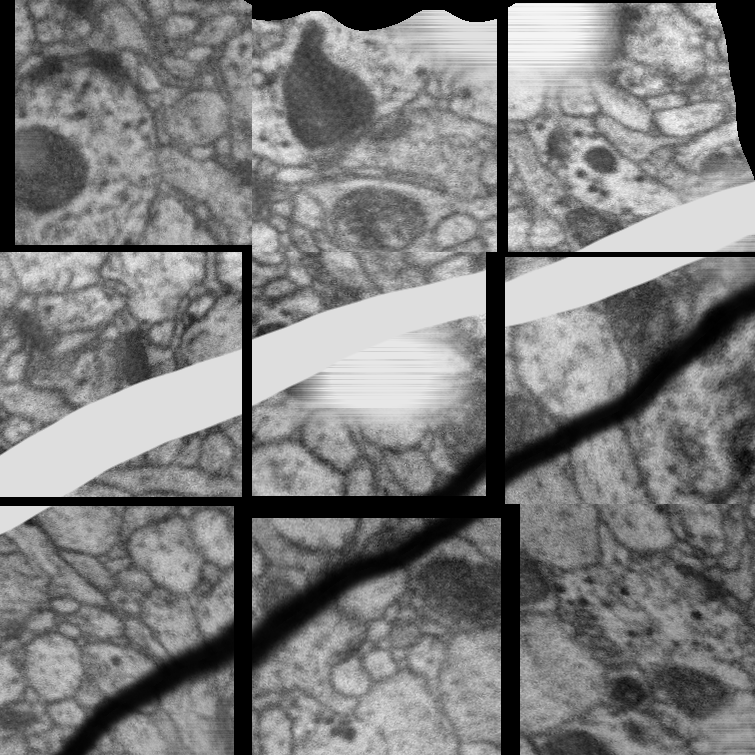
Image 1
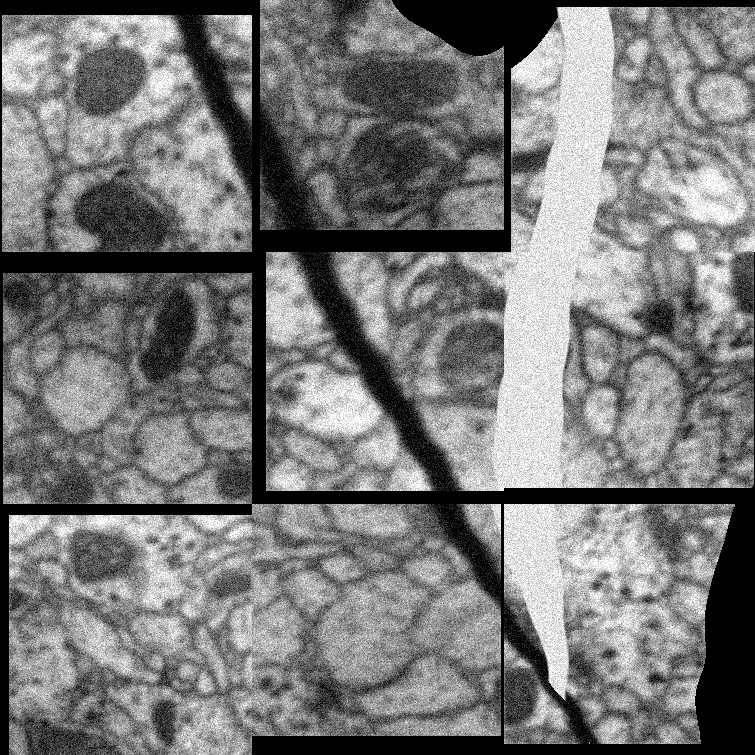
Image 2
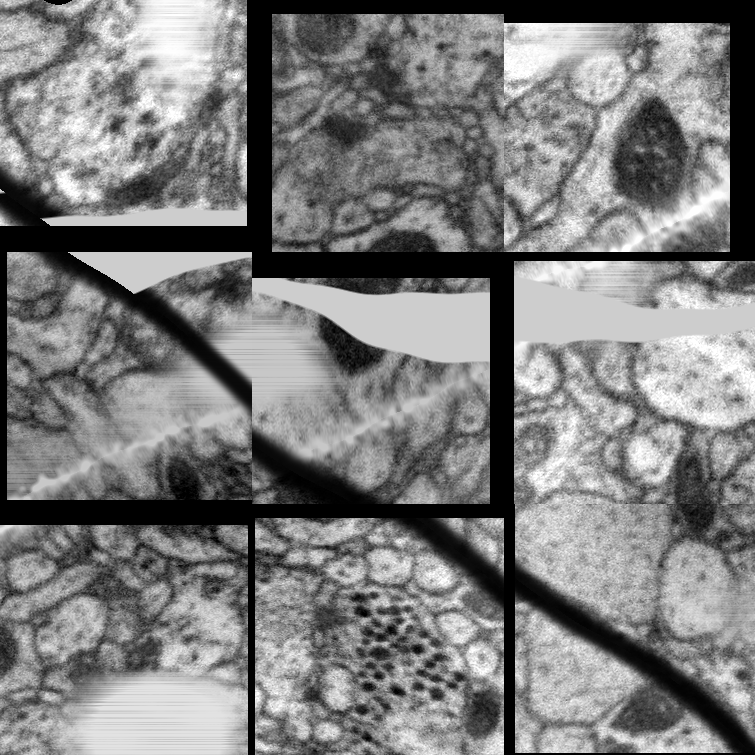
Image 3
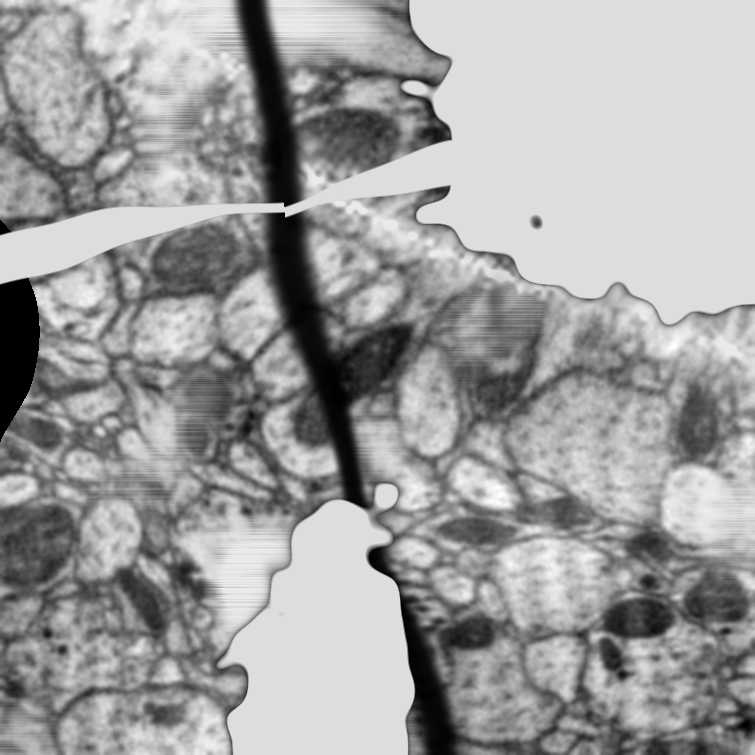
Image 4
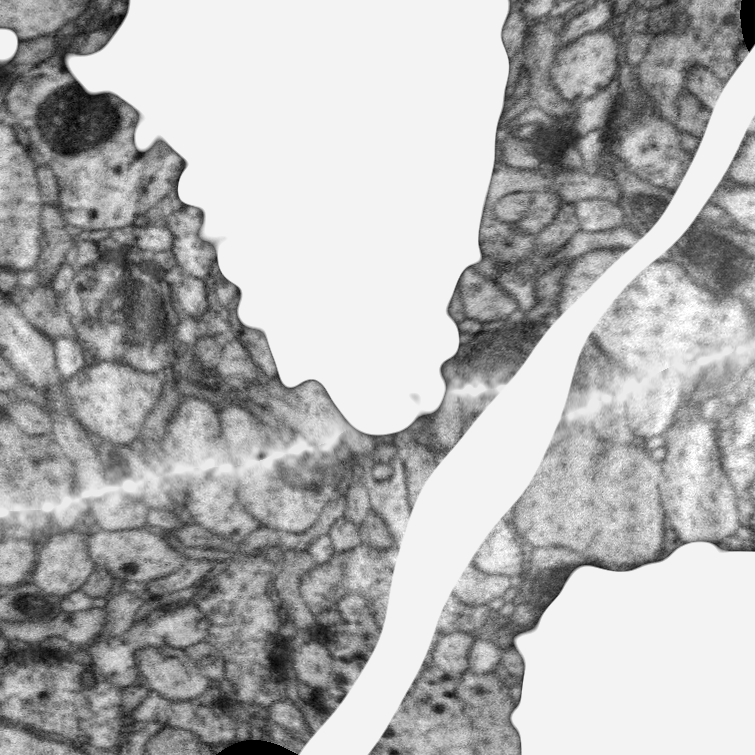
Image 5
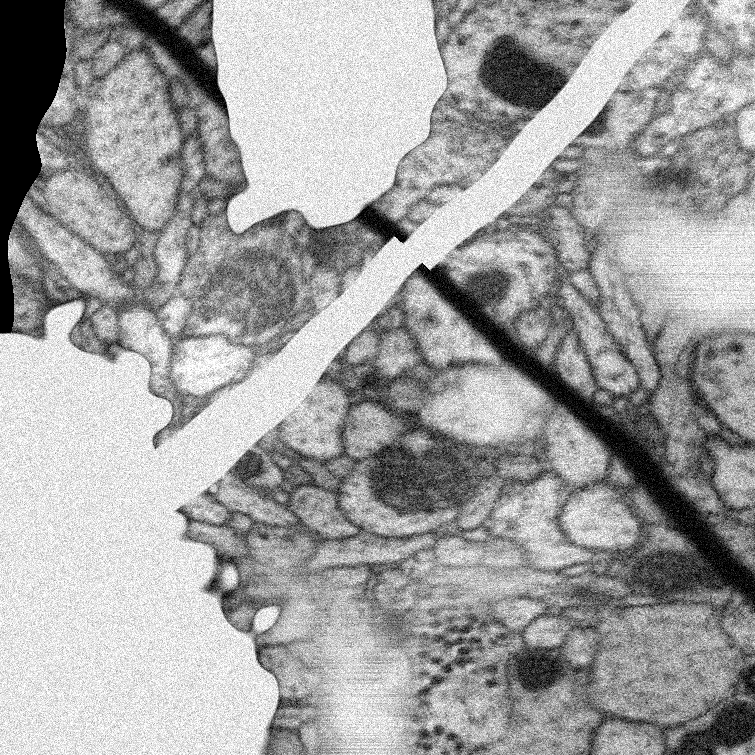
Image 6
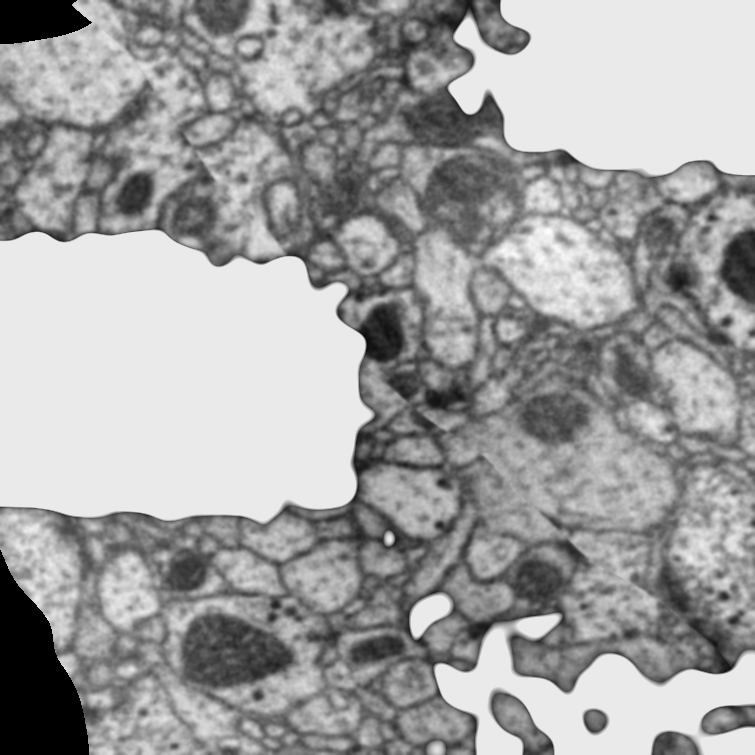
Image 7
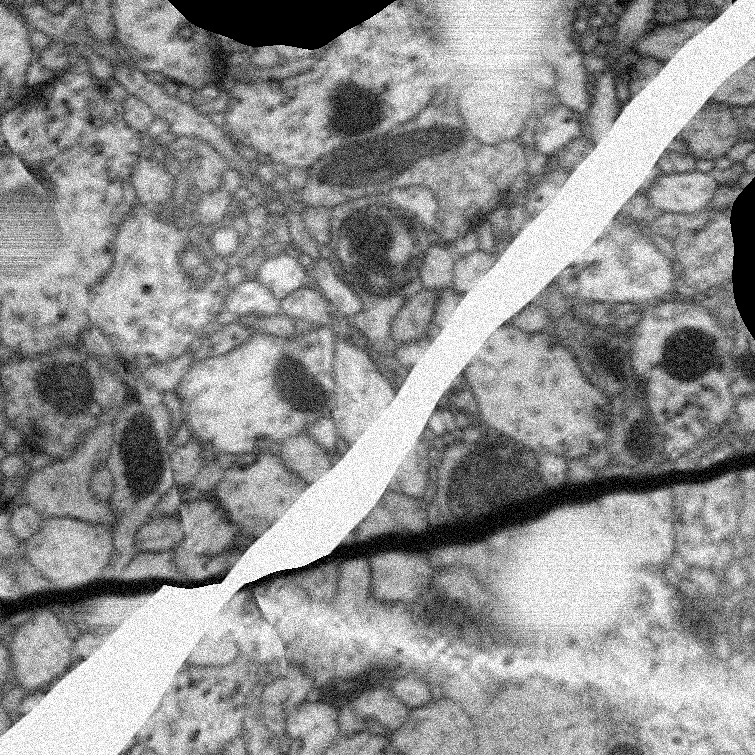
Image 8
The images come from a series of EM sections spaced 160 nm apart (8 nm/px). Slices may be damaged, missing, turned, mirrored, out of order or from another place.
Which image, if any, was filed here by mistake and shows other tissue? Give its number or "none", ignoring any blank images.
none

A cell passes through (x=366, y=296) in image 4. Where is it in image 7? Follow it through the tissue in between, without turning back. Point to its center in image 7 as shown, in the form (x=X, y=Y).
(x=416, y=451)

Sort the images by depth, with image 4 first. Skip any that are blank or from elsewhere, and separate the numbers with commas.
4, 3, 6, 5, 1, 8, 2, 7

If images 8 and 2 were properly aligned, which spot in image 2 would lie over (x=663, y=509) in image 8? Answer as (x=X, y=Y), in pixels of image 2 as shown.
(x=664, y=455)

